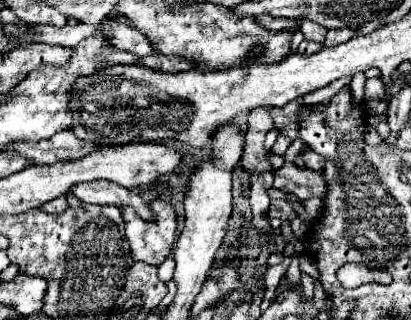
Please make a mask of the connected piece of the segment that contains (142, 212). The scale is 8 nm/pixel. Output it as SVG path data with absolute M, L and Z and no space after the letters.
M94 181L94 183L78 183L70 189L80 201L92 203L92 205L116 205L116 207L132 207L144 221L154 223L154 211L152 207L134 191L106 183L106 181Z

